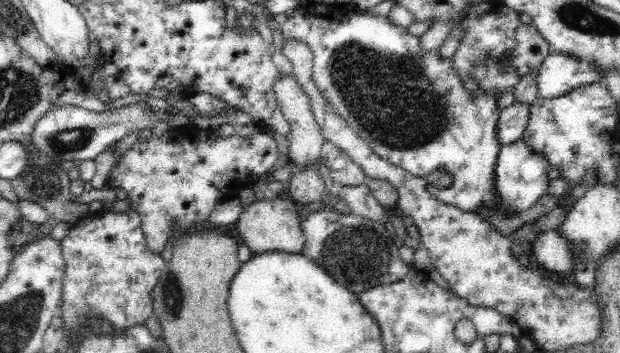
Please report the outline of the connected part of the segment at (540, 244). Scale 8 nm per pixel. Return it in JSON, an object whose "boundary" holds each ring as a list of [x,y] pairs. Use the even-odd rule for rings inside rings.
{"boundary":[[[547,231],[539,239],[533,241],[533,257],[535,261],[555,273],[571,273],[573,259],[569,253],[569,245],[560,231]]]}

